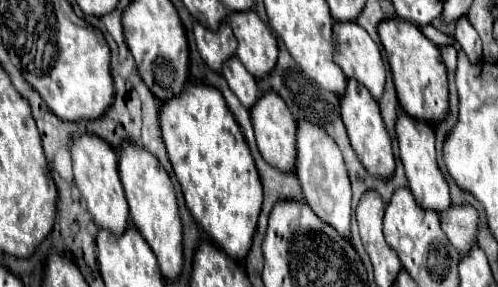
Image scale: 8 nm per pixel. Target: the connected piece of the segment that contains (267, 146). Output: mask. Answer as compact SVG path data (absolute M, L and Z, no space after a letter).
M276 92L262 94L250 108L252 126L260 154L280 170L294 168L296 120Z

